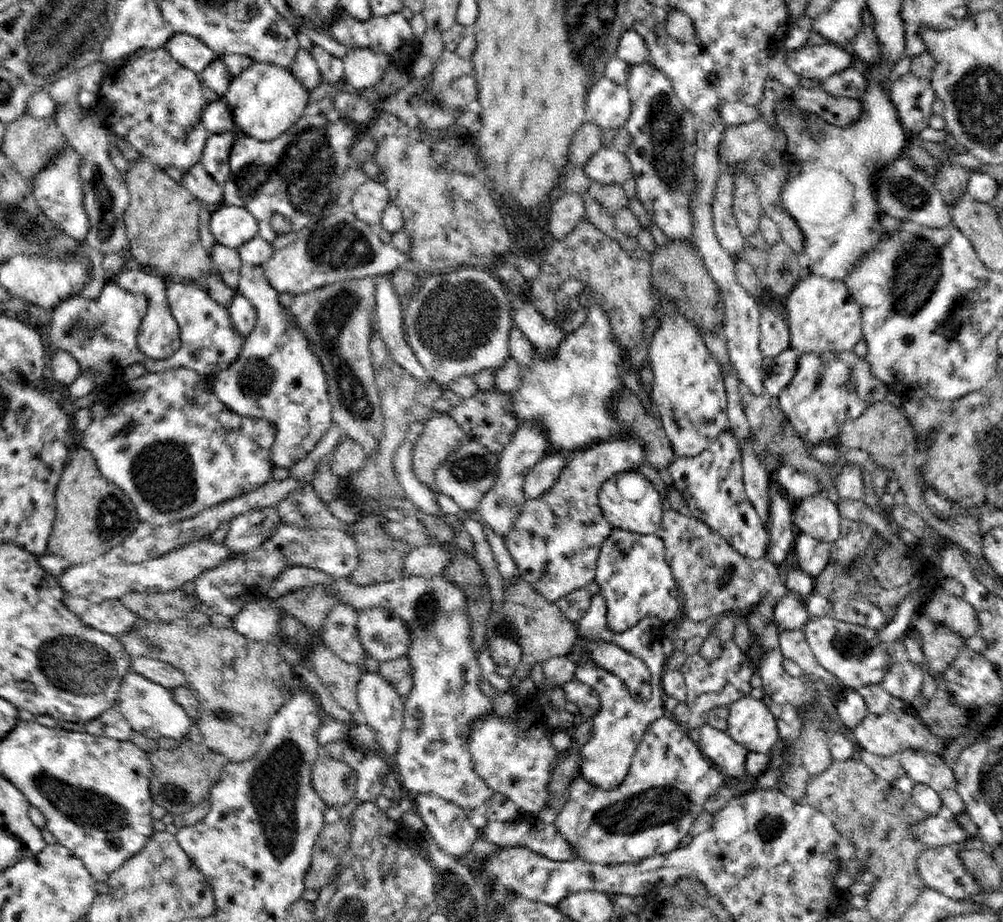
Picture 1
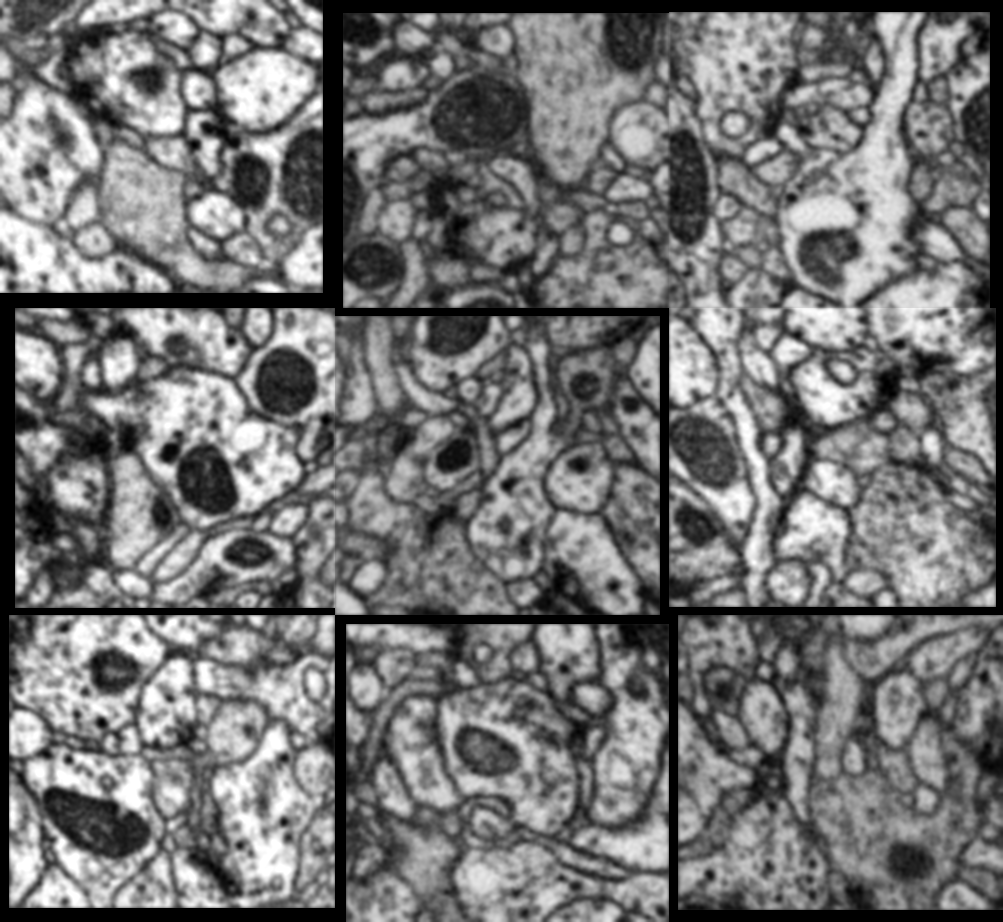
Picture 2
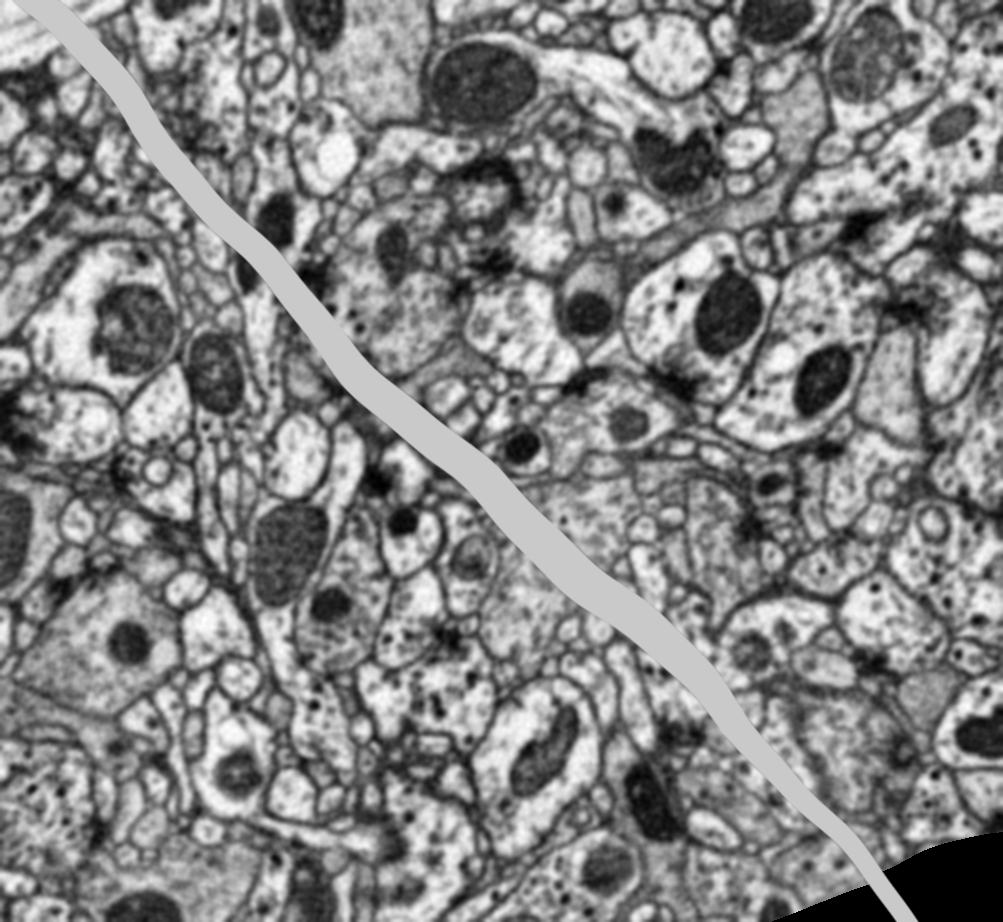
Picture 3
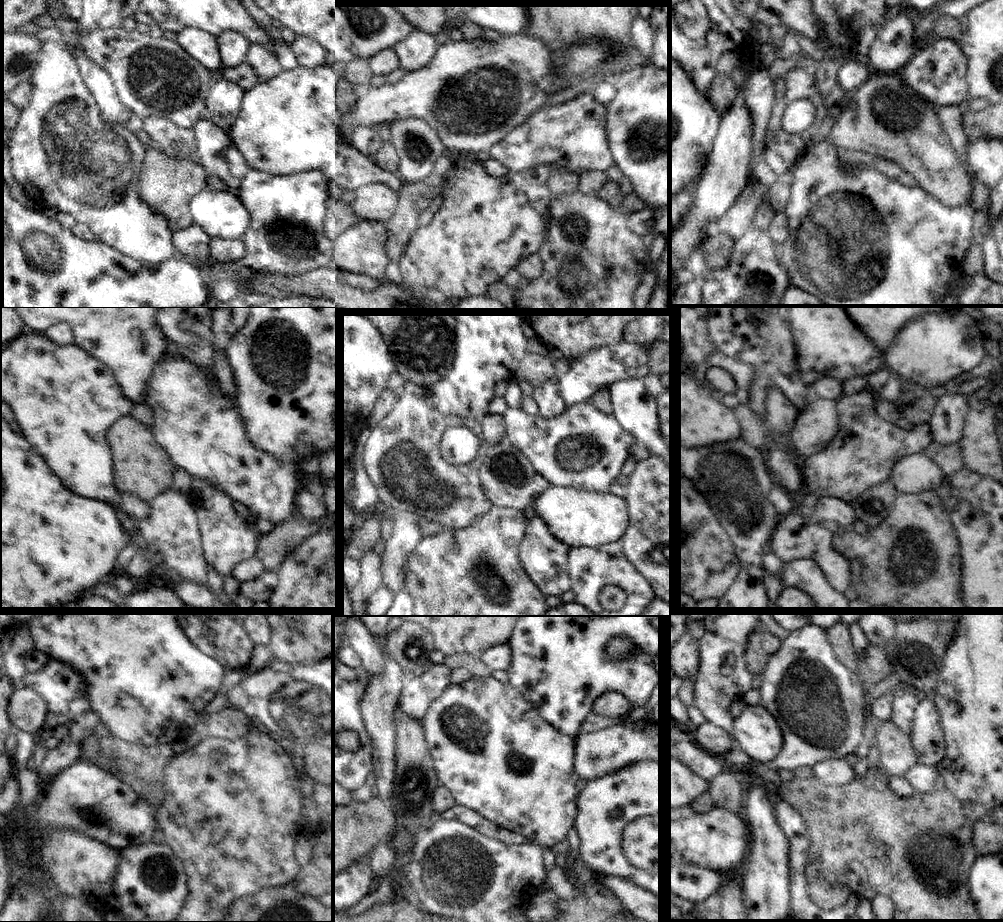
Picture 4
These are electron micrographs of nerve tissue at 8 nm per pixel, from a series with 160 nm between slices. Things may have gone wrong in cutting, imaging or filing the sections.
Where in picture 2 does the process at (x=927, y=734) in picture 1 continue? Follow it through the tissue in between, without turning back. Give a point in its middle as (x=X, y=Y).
(x=897, y=705)

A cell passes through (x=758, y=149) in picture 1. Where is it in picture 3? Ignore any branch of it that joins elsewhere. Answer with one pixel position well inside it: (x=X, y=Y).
(x=72, y=225)

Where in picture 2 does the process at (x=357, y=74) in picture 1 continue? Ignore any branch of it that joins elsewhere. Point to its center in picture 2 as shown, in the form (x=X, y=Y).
(x=403, y=74)

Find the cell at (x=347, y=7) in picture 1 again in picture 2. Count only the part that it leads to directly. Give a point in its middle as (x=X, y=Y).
(x=409, y=40)

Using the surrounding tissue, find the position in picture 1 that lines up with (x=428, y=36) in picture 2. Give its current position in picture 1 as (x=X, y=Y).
(x=398, y=12)

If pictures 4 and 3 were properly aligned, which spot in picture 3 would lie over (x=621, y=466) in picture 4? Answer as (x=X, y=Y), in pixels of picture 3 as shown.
(x=371, y=503)

